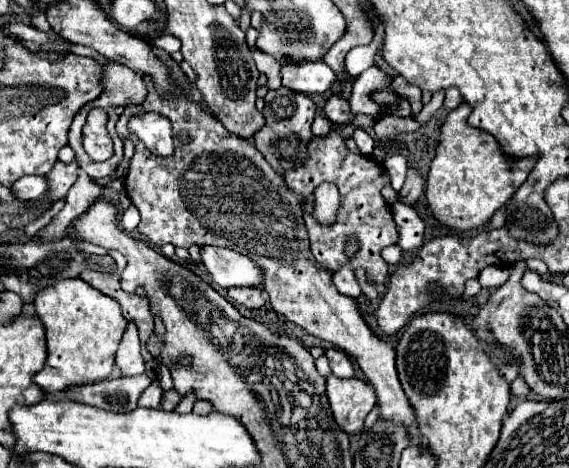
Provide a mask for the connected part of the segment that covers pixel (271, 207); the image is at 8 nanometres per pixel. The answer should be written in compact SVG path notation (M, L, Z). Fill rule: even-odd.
M144 76L144 82L148 86L148 98L142 104L144 110L168 116L174 132L186 130L192 142L182 144L176 138L174 154L162 158L152 156L136 136L128 136L136 144L136 152L130 160L124 186L142 216L138 232L156 246L168 242L184 248L190 248L190 244L200 248L224 244L240 254L246 252L264 270L264 292L268 292L274 312L302 326L308 334L352 354L378 394L380 418L406 424L412 444L418 446L418 426L398 380L396 352L388 342L372 334L356 302L336 290L332 272L312 260L302 218L302 196L286 186L284 178L272 170L252 142L240 140L240 136L228 132L212 114L186 98L170 96L160 100L150 76Z

